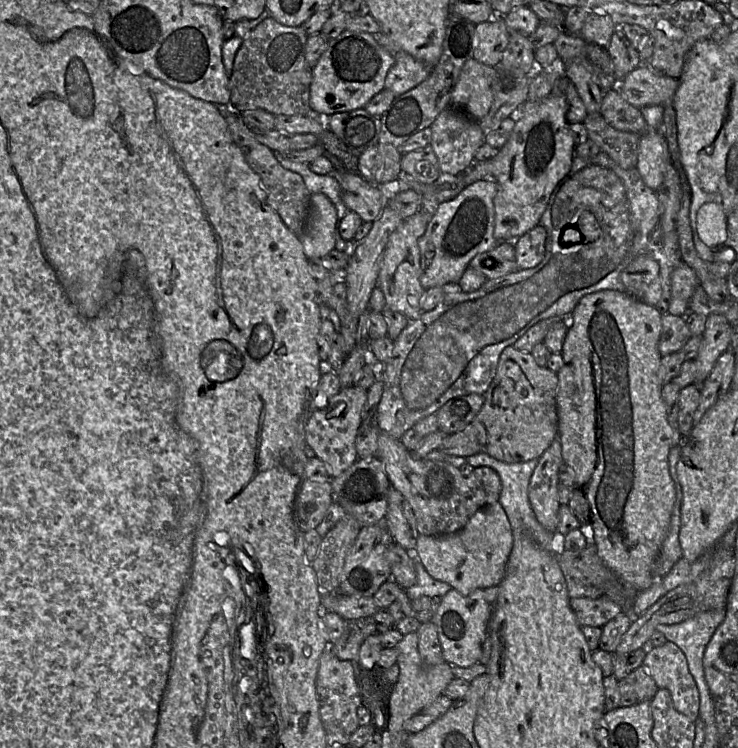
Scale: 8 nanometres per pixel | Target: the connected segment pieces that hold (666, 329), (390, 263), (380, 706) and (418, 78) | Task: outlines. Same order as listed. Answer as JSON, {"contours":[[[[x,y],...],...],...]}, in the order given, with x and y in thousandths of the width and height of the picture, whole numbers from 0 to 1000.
{"contours":[[[[909,420],[897,421],[892,459],[892,469],[896,476],[921,471],[935,452],[936,445],[927,424]]],[[[568,281],[545,295],[527,316],[515,353],[511,384],[522,397],[522,409],[546,420],[556,430],[572,420],[570,401],[576,388],[569,377],[569,338],[565,324],[575,314],[585,289]]],[[[488,894],[485,898],[485,918],[493,943],[503,953],[503,967],[509,977],[522,979],[527,964],[528,930],[534,917],[520,905],[520,896]]],[[[541,68],[534,72],[535,84],[522,106],[522,118],[541,128],[575,108],[584,94],[556,72]]]]}

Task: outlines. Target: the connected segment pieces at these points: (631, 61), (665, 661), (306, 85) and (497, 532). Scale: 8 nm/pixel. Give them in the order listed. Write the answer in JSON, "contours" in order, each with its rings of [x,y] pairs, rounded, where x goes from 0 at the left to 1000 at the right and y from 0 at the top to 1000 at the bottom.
{"contours":[[[[835,35],[821,67],[828,78],[833,104],[837,108],[870,86],[863,66],[855,60],[839,35]]],[[[911,858],[881,869],[870,893],[892,921],[904,921],[913,947],[938,965],[947,960],[947,924],[925,872]]],[[[367,21],[340,39],[329,51],[328,59],[320,70],[314,98],[310,102],[312,139],[317,146],[324,150],[358,146],[370,154],[417,154],[423,151],[420,144],[423,91],[413,79],[416,49],[409,35],[386,35]]],[[[672,670],[650,679],[622,710],[593,717],[569,715],[562,738],[579,766],[588,774],[608,781],[626,795],[636,795],[645,787],[675,783],[682,774],[686,751],[695,731],[694,707],[680,675]]]]}

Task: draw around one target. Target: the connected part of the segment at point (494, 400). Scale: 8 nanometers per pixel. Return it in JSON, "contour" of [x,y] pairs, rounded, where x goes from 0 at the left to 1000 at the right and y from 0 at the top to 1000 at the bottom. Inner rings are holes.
{"contour":[[[688,463],[676,477],[671,503],[654,529],[656,539],[649,552],[626,576],[604,582],[593,600],[607,608],[625,611],[659,606],[684,619],[729,614],[756,583],[755,521],[753,499],[741,491],[729,489],[720,472]]]}

